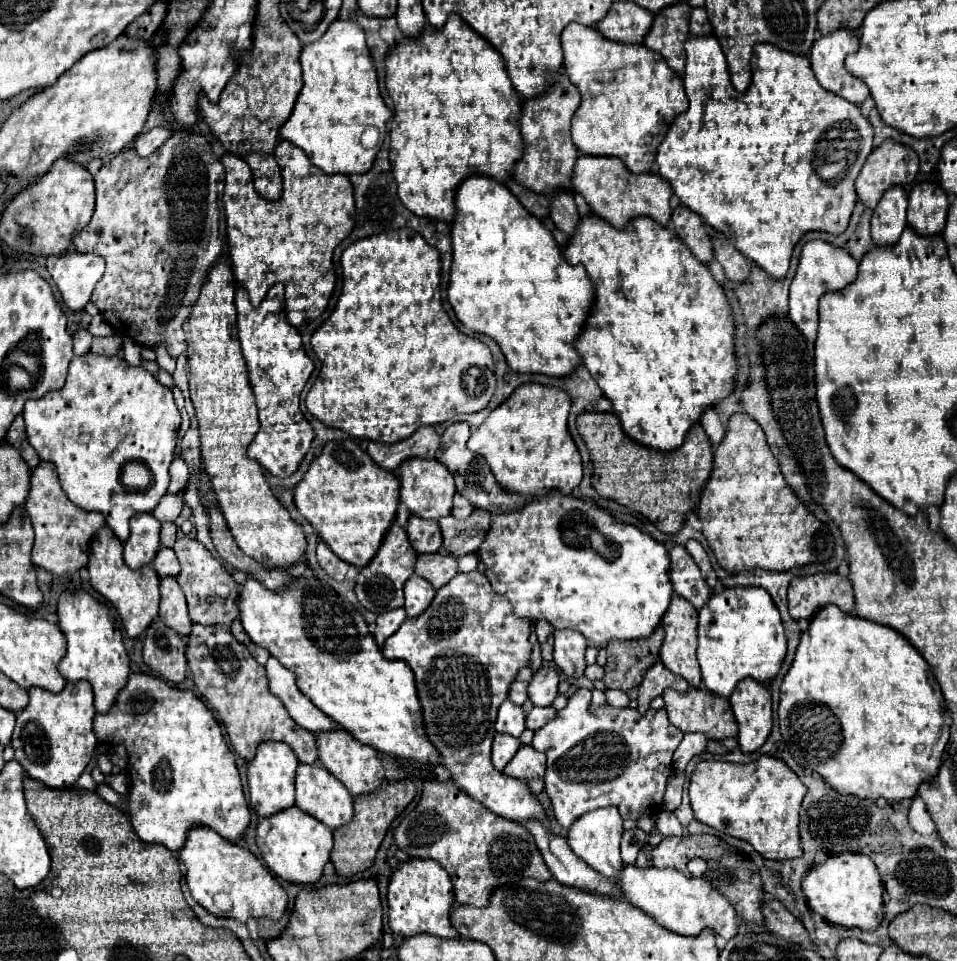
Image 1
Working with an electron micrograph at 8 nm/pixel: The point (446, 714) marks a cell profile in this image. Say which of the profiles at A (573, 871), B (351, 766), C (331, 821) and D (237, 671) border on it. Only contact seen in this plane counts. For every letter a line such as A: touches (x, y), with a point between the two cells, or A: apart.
A: touches (540, 824)
B: apart
C: apart
D: apart

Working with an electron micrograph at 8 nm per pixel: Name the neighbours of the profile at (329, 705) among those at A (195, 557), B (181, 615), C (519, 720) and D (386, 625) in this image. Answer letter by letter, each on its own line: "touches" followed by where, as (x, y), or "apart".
A: touches (238, 602)
B: apart
C: apart
D: touches (374, 637)

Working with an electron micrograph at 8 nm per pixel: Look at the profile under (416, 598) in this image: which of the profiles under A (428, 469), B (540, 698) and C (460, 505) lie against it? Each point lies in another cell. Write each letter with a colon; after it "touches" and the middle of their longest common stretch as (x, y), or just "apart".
A: apart
B: apart
C: apart

